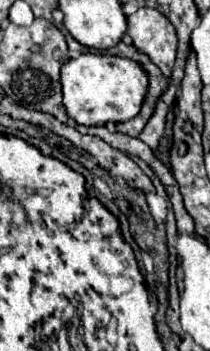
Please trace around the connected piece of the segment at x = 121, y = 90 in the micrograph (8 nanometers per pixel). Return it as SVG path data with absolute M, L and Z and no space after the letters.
M94 52L80 54L78 58L64 62L60 82L68 116L84 126L102 126L106 122L132 120L140 112L144 96L148 92L148 74L140 62Z

